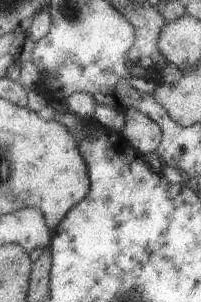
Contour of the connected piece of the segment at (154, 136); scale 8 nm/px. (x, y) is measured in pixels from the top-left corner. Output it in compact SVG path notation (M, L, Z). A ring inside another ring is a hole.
M128 108L124 110L125 122L123 135L126 140L140 154L154 154L159 149L163 139L163 130L161 126L140 110Z

